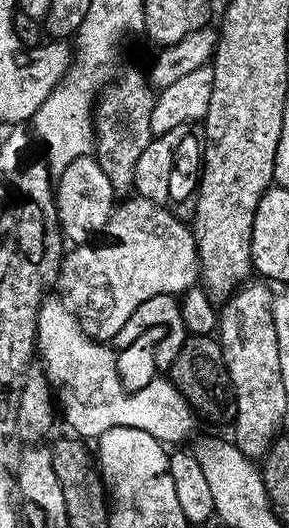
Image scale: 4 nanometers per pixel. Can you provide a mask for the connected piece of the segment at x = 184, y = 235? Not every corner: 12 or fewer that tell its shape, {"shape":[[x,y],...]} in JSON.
{"shape":[[122,200],[76,246],[68,308],[115,336],[146,299],[200,278],[192,228]]}

